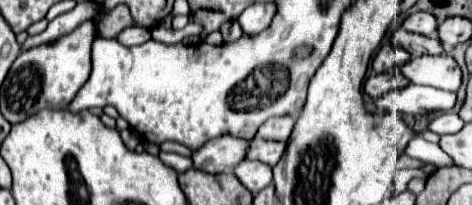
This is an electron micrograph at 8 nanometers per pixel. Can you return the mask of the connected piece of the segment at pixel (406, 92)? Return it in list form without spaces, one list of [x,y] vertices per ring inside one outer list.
[[[407,84],[377,98],[375,104],[383,110],[397,114],[419,114],[419,112],[443,112],[451,110],[455,104],[455,94],[437,90],[433,86]]]

